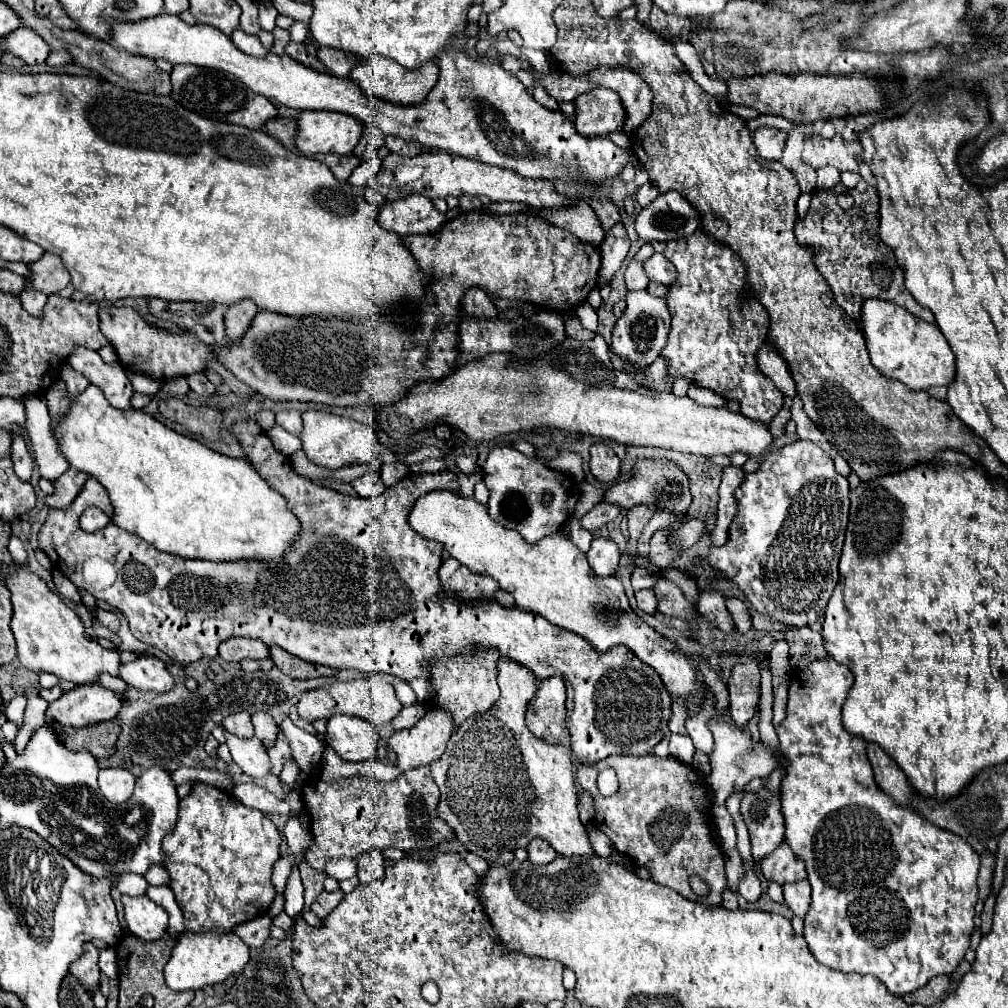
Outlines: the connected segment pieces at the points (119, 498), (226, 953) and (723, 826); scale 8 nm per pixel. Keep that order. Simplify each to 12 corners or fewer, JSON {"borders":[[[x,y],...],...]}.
{"borders":[[[96,385],[54,439],[158,551],[282,559],[300,533],[248,461]],[[182,933],[166,963],[174,991],[242,973],[248,945],[234,933]],[[714,805],[722,847],[734,849],[736,827],[726,805]]]}

